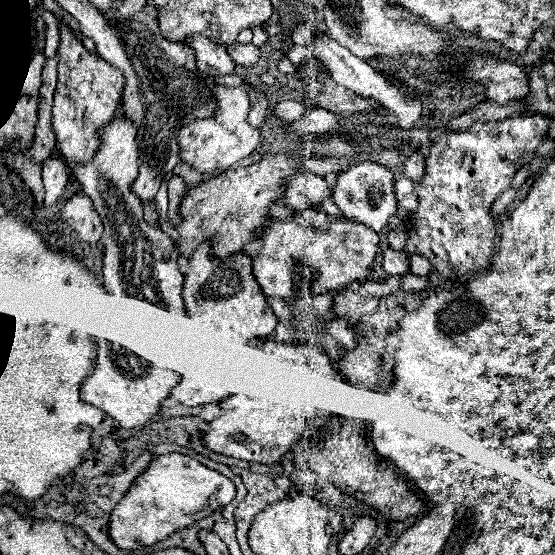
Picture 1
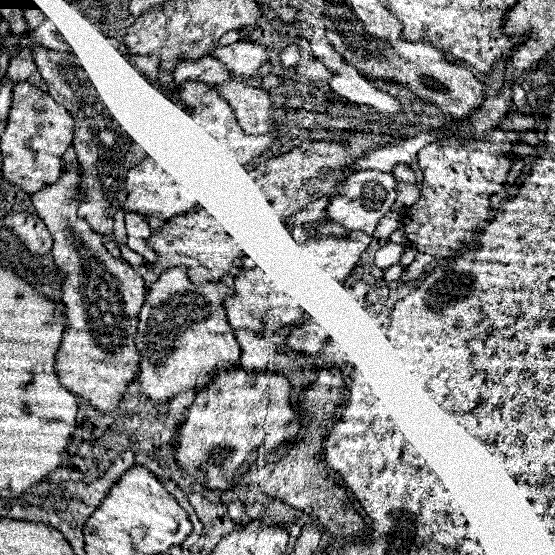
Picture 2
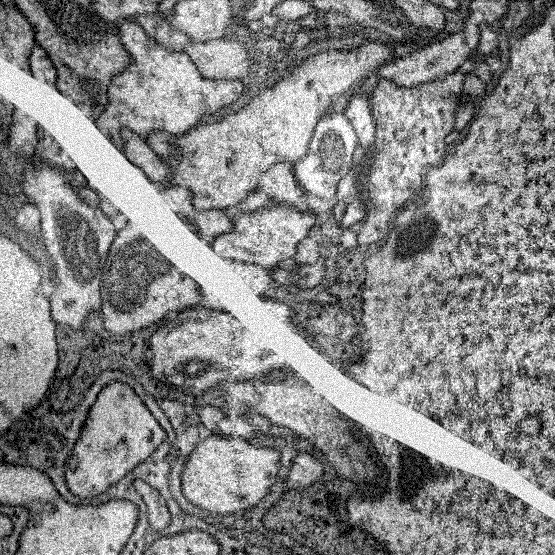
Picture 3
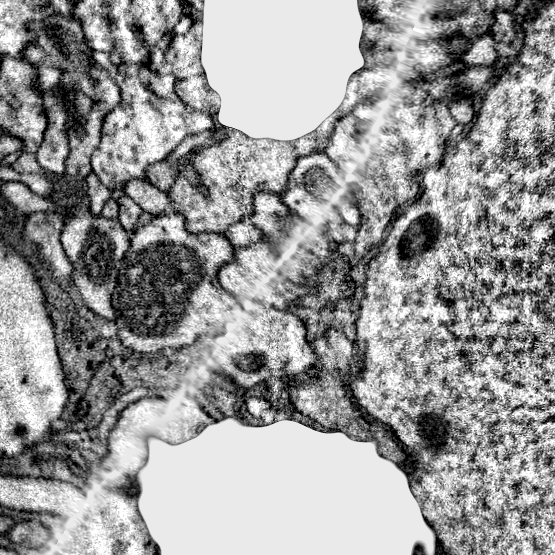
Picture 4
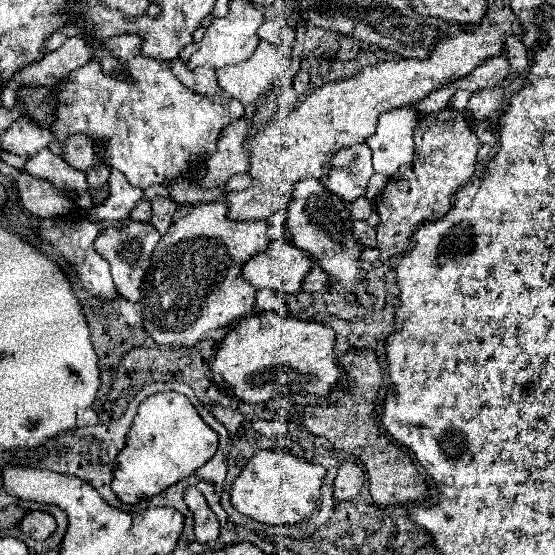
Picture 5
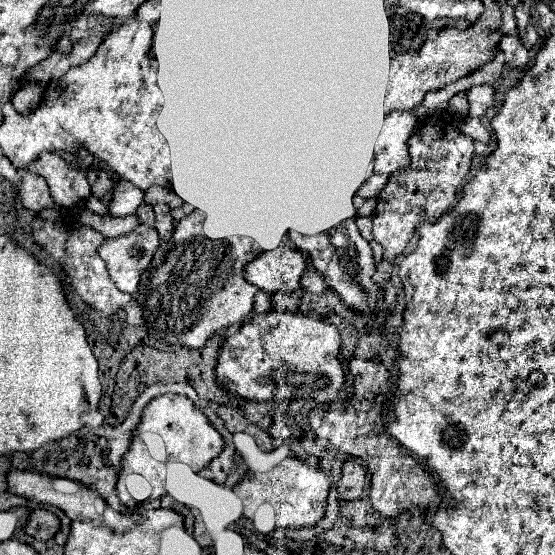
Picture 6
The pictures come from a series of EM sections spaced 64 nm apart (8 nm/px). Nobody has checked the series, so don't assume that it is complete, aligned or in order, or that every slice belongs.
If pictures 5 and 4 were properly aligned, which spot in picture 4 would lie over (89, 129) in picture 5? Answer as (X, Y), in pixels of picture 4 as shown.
(69, 134)

